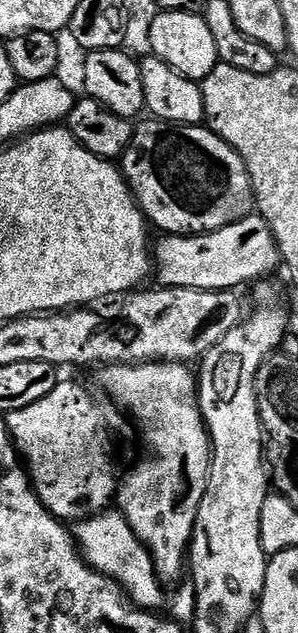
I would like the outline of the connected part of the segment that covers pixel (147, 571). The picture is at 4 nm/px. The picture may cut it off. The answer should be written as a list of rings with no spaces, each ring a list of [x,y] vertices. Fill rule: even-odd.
[[[103,510],[87,520],[77,521],[72,535],[77,543],[83,560],[95,572],[104,574],[118,583],[130,598],[130,603],[137,604],[143,610],[157,609],[158,588],[160,581],[154,574],[154,563],[150,551],[136,538],[132,526],[117,510]]]

